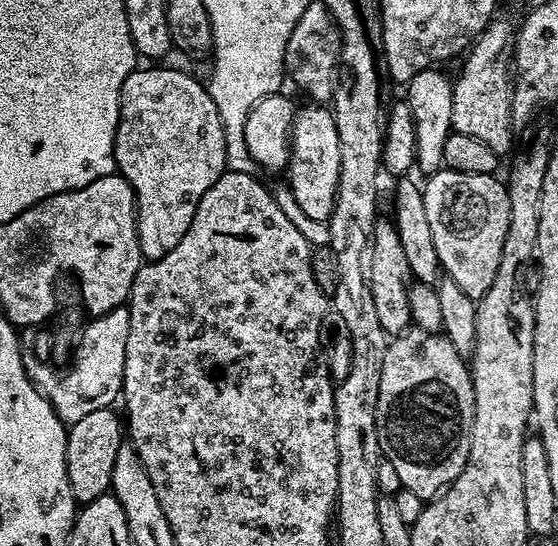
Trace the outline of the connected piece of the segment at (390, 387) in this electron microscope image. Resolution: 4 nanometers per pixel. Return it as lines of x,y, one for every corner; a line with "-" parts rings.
411,326
400,335
393,336
389,340
386,352
384,353
384,369
380,369
380,393
376,401
376,433
378,434
378,444
382,450
382,458
392,461
392,469
396,469
396,477
400,477
403,488
416,497
424,501
429,501
436,495
441,495
460,473
466,464
468,449
470,448
470,438
472,437
472,421
474,420
474,386
467,360
460,353
456,353
456,345
448,341
445,334
437,331
425,331
419,327

